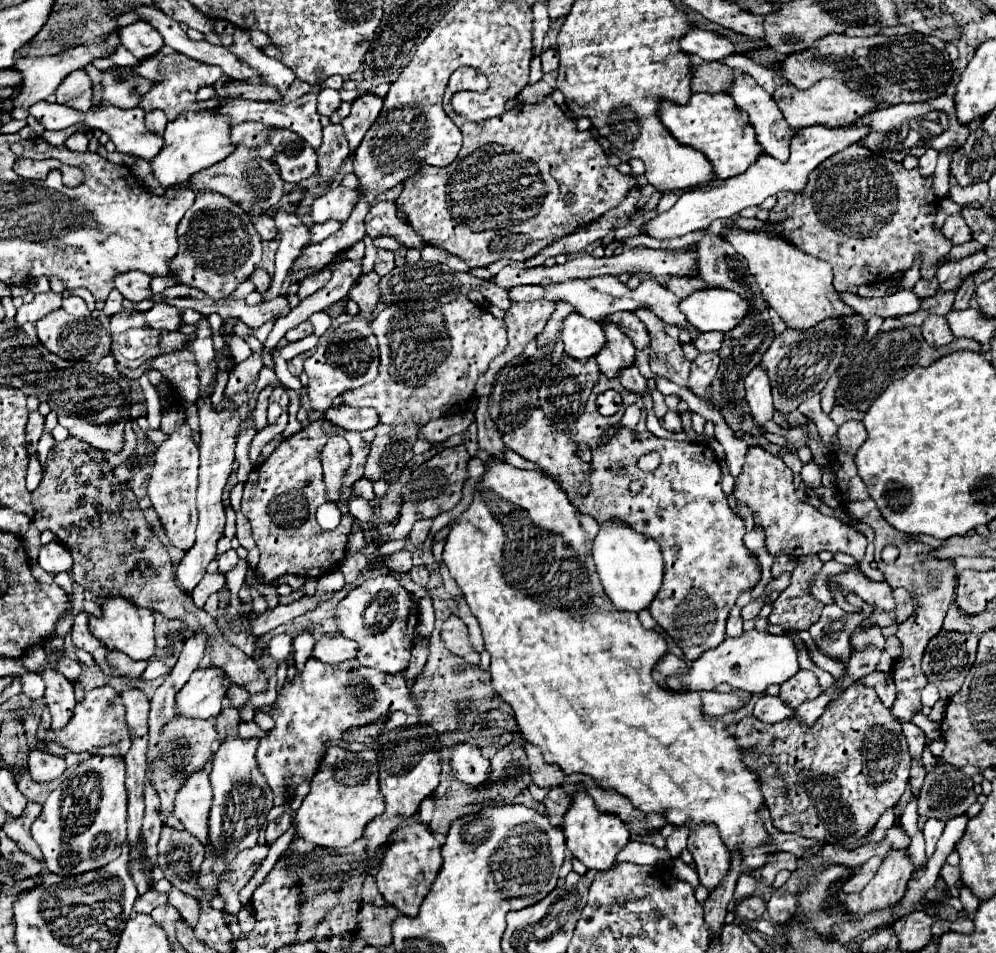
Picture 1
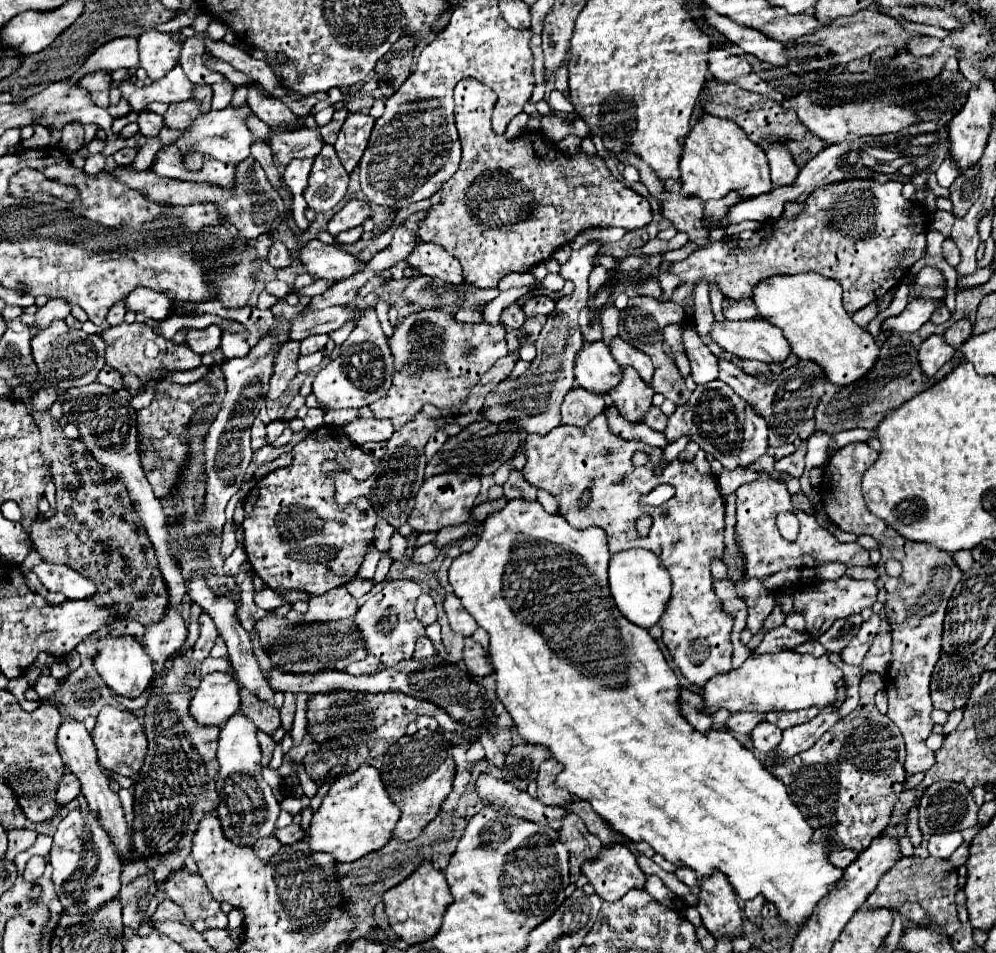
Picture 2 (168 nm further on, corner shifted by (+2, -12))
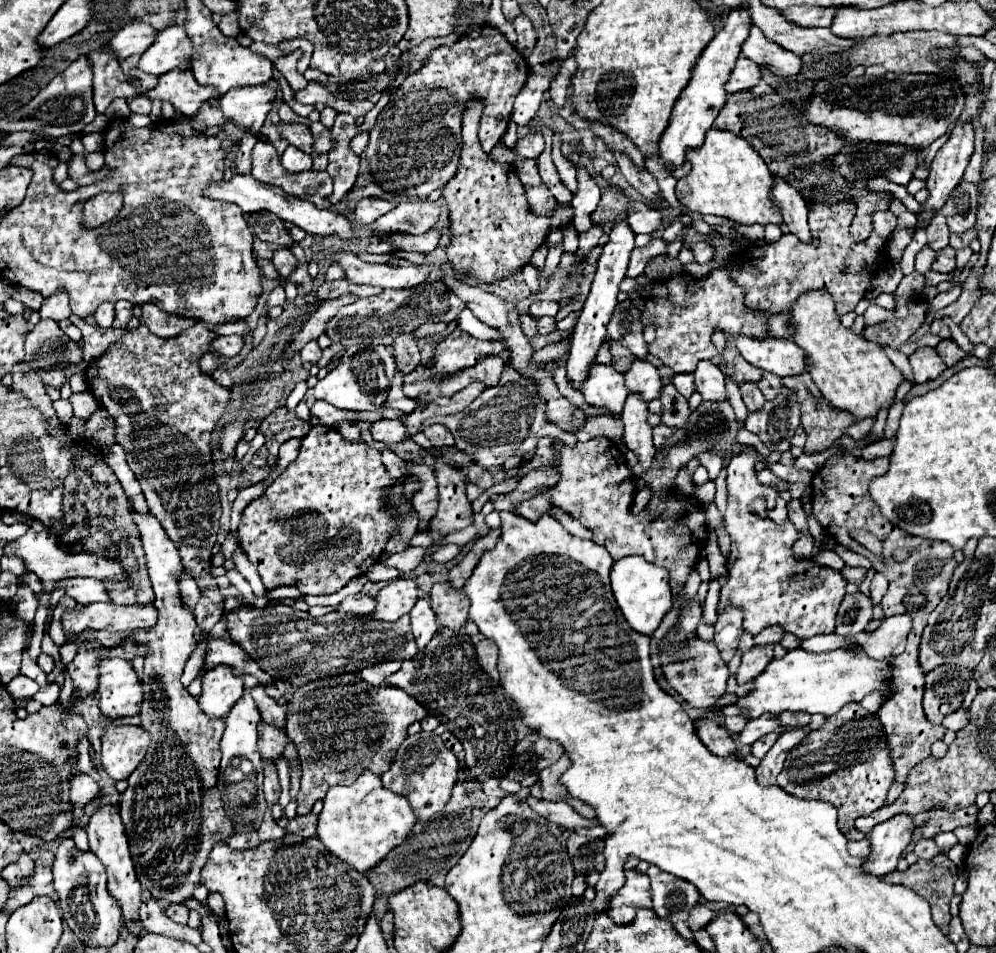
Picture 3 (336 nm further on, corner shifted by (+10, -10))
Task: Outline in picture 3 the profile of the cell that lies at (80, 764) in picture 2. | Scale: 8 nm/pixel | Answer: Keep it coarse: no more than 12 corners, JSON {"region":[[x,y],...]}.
{"region":[[118,806],[90,816],[90,850],[108,874],[108,890],[126,928],[140,936],[140,882]]}

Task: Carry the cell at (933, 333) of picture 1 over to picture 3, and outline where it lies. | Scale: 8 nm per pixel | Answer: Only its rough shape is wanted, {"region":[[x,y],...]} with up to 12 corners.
{"region":[[930,346],[908,356],[916,382],[934,380],[946,370]]}

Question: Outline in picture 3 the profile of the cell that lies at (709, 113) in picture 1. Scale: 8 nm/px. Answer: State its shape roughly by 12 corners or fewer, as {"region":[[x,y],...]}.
{"region":[[710,128],[676,196],[698,214],[782,224],[770,170]]}

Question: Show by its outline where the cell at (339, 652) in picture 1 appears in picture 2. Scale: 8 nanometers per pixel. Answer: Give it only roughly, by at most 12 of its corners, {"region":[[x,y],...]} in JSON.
{"region":[[366,656],[360,662],[352,662],[348,672],[374,674],[384,670],[384,664],[376,656]]}

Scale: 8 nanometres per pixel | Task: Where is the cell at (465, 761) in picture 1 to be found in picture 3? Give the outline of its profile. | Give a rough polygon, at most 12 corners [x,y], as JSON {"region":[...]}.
{"region":[[528,796],[526,802],[548,822],[604,838],[598,822],[582,818],[566,802],[548,802]]}

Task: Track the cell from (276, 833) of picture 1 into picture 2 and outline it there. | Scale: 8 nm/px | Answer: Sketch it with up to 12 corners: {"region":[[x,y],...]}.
{"region":[[292,822],[274,832],[282,844],[292,844],[306,838],[306,830]]}

